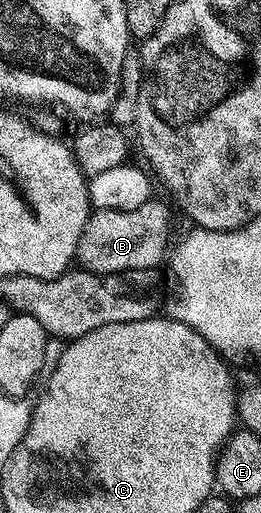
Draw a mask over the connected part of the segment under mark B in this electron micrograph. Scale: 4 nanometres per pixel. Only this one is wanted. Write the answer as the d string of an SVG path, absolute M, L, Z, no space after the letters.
M150 199L135 211L90 212L76 245L78 266L90 273L126 274L131 270L159 267L169 239L169 211L157 199Z

